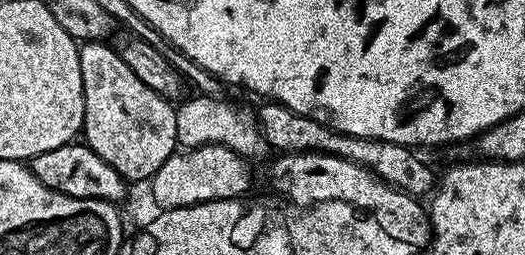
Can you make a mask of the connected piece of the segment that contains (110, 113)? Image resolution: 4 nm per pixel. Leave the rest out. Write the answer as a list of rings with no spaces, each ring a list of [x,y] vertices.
[[[86,41],[79,48],[85,100],[83,141],[103,163],[115,167],[126,182],[150,180],[178,148],[177,110],[141,82],[111,46],[104,41]]]

